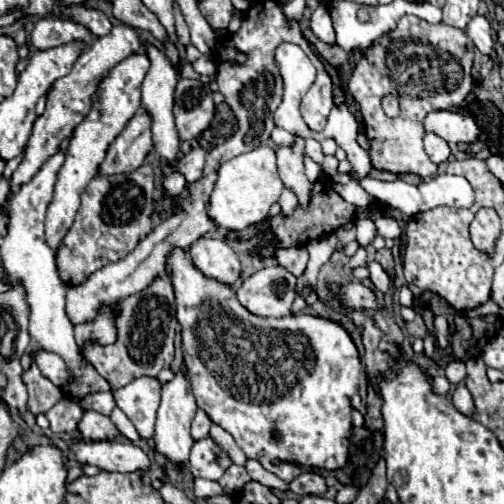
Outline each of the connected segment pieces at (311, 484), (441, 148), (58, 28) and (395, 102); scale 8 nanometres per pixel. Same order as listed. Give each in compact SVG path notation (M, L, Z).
M301 473L297 479L289 483L289 489L293 493L311 493L311 495L325 495L327 485L325 479L317 473Z
M433 133L425 135L425 151L431 157L431 161L435 161L435 163L443 163L451 155L451 149L445 143L445 139L441 139L439 135L433 135Z
M43 17L35 23L35 29L31 33L31 43L41 51L71 43L71 41L83 41L87 45L91 43L91 39L93 35L89 29L65 17Z
M385 95L385 99L381 101L381 105L383 105L383 111L385 111L387 117L397 117L399 111L401 111L401 107L399 107L399 99L393 97L393 95Z

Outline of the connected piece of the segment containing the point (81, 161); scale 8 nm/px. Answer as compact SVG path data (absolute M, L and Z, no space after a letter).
M135 53L127 59L123 59L117 67L111 69L111 73L99 83L97 93L93 95L93 109L91 113L75 127L73 137L67 147L67 159L63 167L57 173L57 183L55 183L55 193L53 201L47 209L47 219L45 219L45 235L47 243L53 251L59 249L63 237L67 235L69 227L75 221L75 213L79 209L79 197L81 191L87 187L87 183L97 175L99 165L105 159L105 153L113 139L125 129L129 119L137 113L141 107L141 83L149 71L151 63L145 53Z

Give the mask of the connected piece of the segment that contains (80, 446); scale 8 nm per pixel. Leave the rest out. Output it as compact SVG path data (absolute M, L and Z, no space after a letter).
M81 441L71 447L69 457L85 465L97 465L103 471L119 471L119 473L149 471L151 467L147 453L129 441L123 441L123 443L109 443L109 441L85 443Z

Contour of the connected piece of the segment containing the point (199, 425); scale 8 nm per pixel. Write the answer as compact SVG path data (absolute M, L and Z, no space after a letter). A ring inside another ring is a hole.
M197 409L197 415L195 415L193 423L191 423L191 437L193 437L195 441L205 439L205 437L209 435L211 423L213 423L213 421L209 419L209 415L207 415L203 409Z

